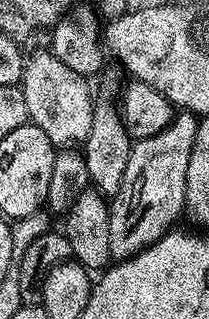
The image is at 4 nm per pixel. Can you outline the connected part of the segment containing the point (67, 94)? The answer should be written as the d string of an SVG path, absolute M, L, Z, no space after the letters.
M52 52L28 59L23 75L23 89L27 96L29 122L43 128L54 147L69 148L84 143L88 136L92 113L89 106L81 106L85 102L84 86L87 86L87 79L79 76L79 72L71 72L71 68L67 68L67 64L63 64L63 60L56 58Z

